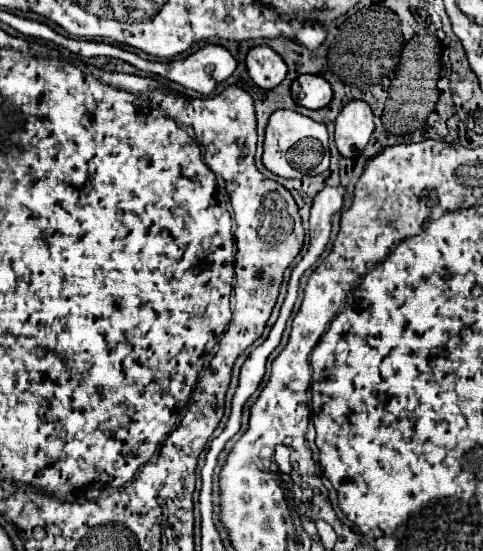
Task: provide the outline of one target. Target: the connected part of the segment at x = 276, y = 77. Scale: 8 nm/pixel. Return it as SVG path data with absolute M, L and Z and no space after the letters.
M256 45L248 51L246 67L254 83L262 89L274 89L280 85L288 73L284 59L268 45Z

